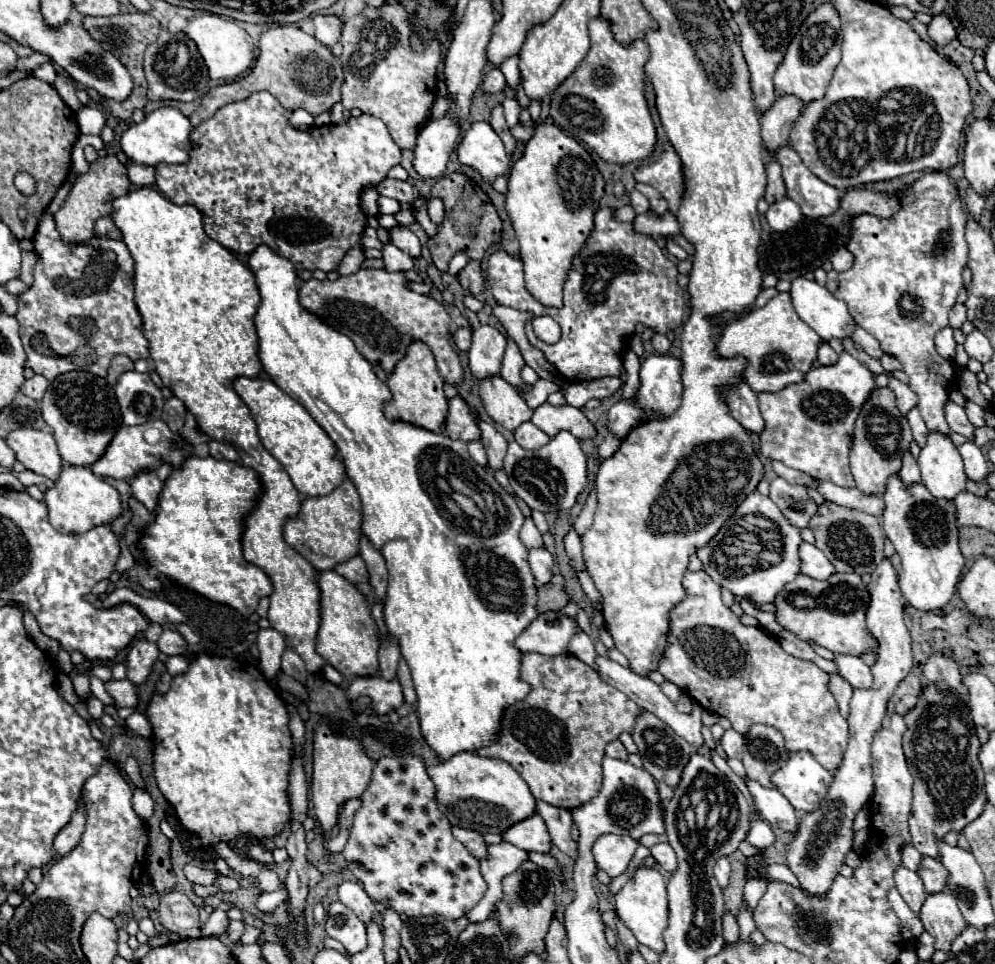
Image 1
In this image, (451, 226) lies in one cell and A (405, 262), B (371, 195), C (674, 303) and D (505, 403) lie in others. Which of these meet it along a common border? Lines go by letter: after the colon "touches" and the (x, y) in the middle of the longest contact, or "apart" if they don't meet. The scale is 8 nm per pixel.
A: apart
B: apart
C: touches (485, 274)
D: apart

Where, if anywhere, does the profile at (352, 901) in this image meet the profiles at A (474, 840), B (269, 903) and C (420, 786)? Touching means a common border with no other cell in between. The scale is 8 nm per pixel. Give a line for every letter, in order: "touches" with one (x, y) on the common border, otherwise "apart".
A: apart
B: apart
C: touches (364, 890)

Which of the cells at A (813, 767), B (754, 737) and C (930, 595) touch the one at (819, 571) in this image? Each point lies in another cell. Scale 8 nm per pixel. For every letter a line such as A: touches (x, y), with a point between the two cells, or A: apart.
A: apart
B: apart
C: apart

